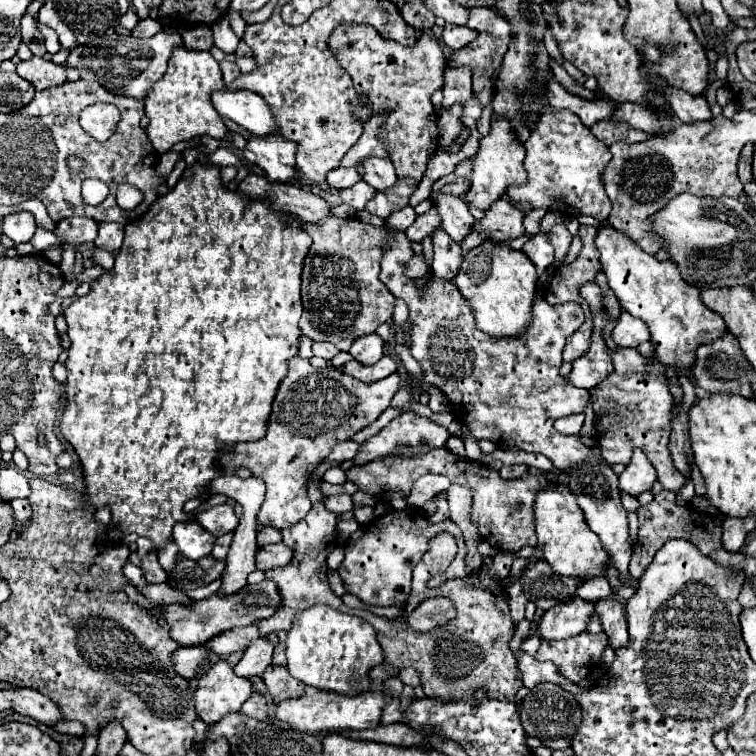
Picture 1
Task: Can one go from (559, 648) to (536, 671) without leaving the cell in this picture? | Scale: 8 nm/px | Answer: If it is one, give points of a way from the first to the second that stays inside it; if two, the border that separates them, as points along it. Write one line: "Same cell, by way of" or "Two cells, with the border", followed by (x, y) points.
Two cells, with the border (534, 657), (541, 662), (549, 660), (552, 661), (552, 663), (556, 665), (558, 670)

